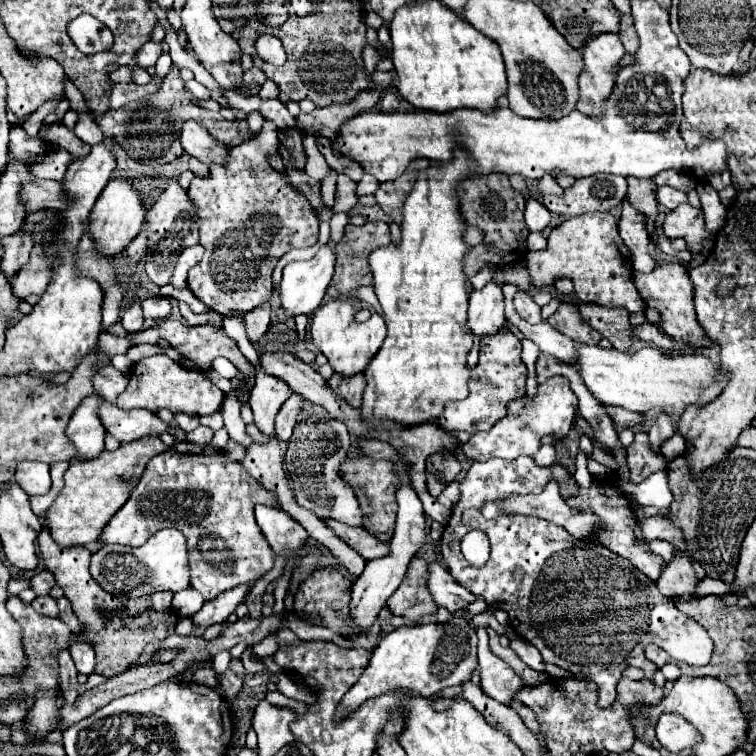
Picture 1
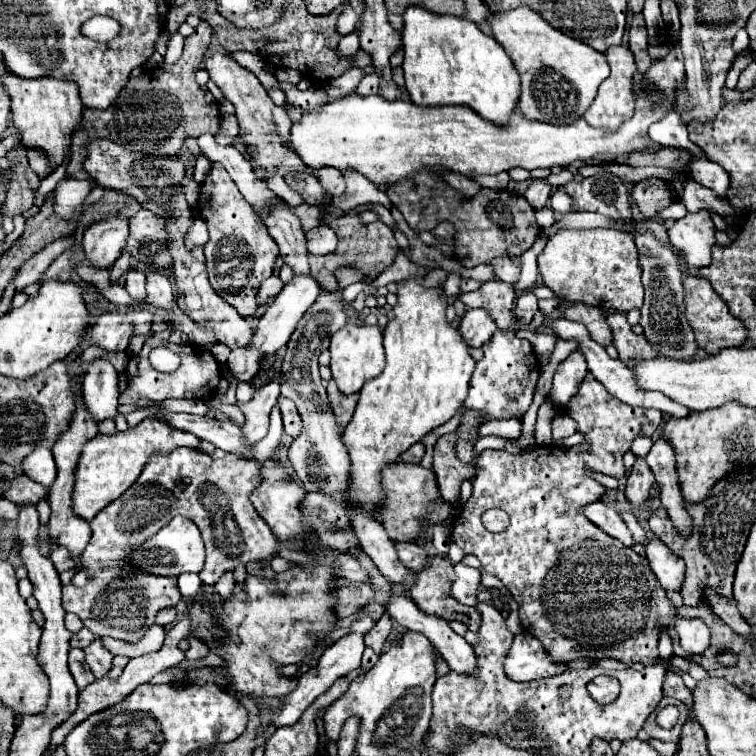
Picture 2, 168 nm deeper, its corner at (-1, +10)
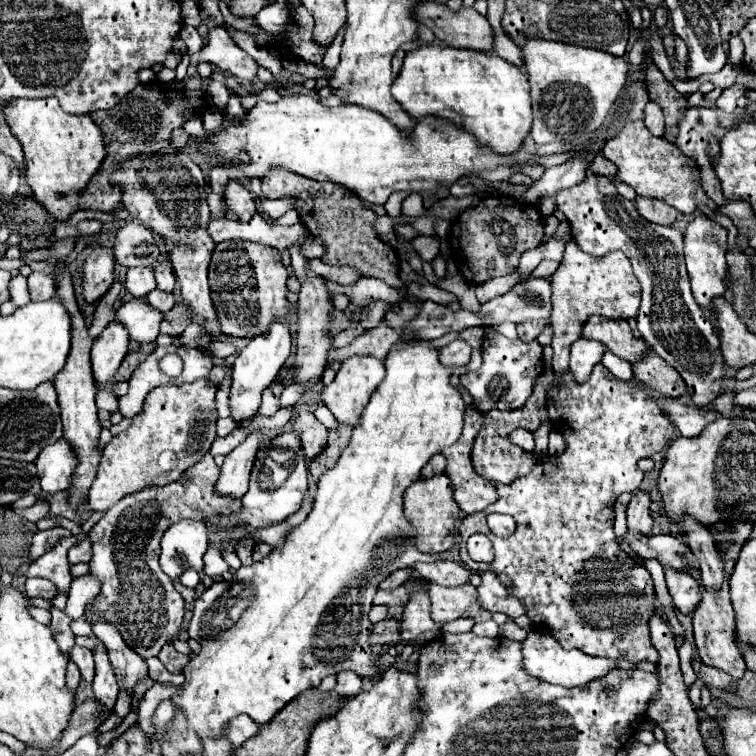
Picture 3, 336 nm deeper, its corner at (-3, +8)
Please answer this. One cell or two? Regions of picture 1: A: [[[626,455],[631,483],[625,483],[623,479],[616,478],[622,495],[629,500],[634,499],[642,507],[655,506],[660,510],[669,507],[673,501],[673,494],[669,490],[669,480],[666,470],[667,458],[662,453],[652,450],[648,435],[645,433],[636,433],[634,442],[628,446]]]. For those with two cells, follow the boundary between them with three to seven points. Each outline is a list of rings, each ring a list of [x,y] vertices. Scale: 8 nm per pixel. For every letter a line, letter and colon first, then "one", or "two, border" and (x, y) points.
A: two, border (665, 469), (651, 473), (640, 482), (631, 483)

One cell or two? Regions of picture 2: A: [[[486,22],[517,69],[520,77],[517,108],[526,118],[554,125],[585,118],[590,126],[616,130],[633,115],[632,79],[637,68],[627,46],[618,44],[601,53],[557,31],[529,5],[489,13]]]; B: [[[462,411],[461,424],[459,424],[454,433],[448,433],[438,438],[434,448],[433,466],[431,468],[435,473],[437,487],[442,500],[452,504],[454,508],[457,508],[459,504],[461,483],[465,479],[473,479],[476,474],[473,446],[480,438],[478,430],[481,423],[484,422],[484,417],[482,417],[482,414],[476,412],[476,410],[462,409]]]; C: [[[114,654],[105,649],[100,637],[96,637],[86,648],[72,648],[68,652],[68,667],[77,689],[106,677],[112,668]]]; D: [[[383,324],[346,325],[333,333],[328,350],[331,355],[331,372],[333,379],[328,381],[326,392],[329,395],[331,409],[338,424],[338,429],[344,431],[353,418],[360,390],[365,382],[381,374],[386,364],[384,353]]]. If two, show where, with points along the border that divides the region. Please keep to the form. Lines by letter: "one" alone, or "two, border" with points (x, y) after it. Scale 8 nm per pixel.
A: two, border (603, 53), (609, 67), (609, 74), (598, 86), (592, 101), (582, 117)
B: two, border (453, 434), (453, 446), (456, 456), (462, 461), (473, 463)
C: two, border (84, 649), (83, 659), (96, 679)
D: two, border (333, 378), (337, 388), (343, 393), (359, 393)

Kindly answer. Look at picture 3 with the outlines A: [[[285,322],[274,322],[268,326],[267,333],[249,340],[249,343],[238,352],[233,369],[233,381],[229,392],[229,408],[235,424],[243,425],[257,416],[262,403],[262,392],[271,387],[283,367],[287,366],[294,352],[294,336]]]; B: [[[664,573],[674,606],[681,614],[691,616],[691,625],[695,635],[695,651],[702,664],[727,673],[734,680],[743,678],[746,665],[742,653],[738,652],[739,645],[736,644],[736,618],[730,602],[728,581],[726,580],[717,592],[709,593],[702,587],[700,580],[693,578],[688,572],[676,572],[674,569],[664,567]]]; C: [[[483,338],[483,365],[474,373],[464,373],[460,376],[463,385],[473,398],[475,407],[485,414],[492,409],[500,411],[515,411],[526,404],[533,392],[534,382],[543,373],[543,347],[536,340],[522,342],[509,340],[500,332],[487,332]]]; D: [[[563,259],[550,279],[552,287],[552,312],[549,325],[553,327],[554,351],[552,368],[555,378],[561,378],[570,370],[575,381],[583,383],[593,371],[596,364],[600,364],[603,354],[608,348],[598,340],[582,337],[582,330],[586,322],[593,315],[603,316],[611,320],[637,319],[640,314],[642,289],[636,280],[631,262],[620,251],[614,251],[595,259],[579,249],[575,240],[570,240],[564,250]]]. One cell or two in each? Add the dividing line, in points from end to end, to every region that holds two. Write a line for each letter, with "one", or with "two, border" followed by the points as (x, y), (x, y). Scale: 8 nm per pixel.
A: one
B: two, border (702, 587), (699, 602), (691, 615)
C: one
D: two, border (581, 337), (569, 348), (569, 369)

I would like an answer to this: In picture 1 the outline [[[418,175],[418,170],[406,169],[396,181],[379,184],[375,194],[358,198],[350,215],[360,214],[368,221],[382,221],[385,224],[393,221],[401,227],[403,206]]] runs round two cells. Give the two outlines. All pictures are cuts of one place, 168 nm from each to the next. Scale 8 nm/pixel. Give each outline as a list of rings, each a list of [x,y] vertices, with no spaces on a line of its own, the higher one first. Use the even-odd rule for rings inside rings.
[[[406,169],[396,181],[379,184],[380,187],[373,194],[380,208],[400,227],[403,221],[404,203],[418,175],[418,170]]]
[[[360,196],[358,198],[356,206],[350,212],[350,215],[356,216],[356,214],[360,214],[360,216],[364,216],[364,218],[368,221],[382,221],[385,224],[390,224],[392,218],[387,216],[385,212],[380,208],[375,196]]]

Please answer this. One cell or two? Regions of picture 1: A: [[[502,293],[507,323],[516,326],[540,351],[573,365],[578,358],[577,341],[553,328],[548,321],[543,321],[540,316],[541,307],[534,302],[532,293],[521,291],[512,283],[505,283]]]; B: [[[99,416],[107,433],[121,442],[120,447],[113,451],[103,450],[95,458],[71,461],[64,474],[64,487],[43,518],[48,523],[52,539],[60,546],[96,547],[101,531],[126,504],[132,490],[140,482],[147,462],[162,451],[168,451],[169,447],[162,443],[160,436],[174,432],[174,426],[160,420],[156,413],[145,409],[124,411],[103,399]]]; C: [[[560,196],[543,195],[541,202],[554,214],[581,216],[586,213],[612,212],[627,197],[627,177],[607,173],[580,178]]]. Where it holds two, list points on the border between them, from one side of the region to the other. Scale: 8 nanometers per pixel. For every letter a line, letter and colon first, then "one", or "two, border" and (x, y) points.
A: two, border (519, 290), (512, 299), (514, 310), (530, 323), (542, 321)
B: two, border (159, 437), (157, 435), (144, 435), (121, 443)
C: one

